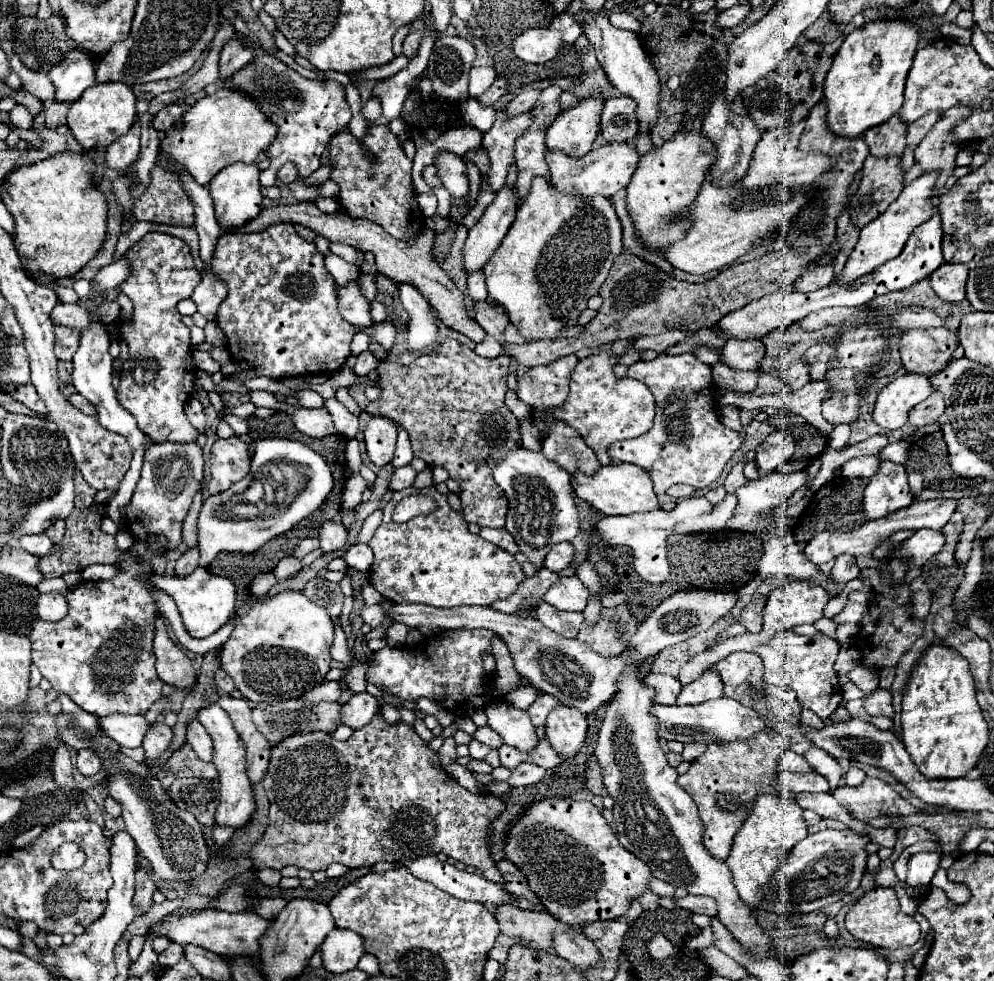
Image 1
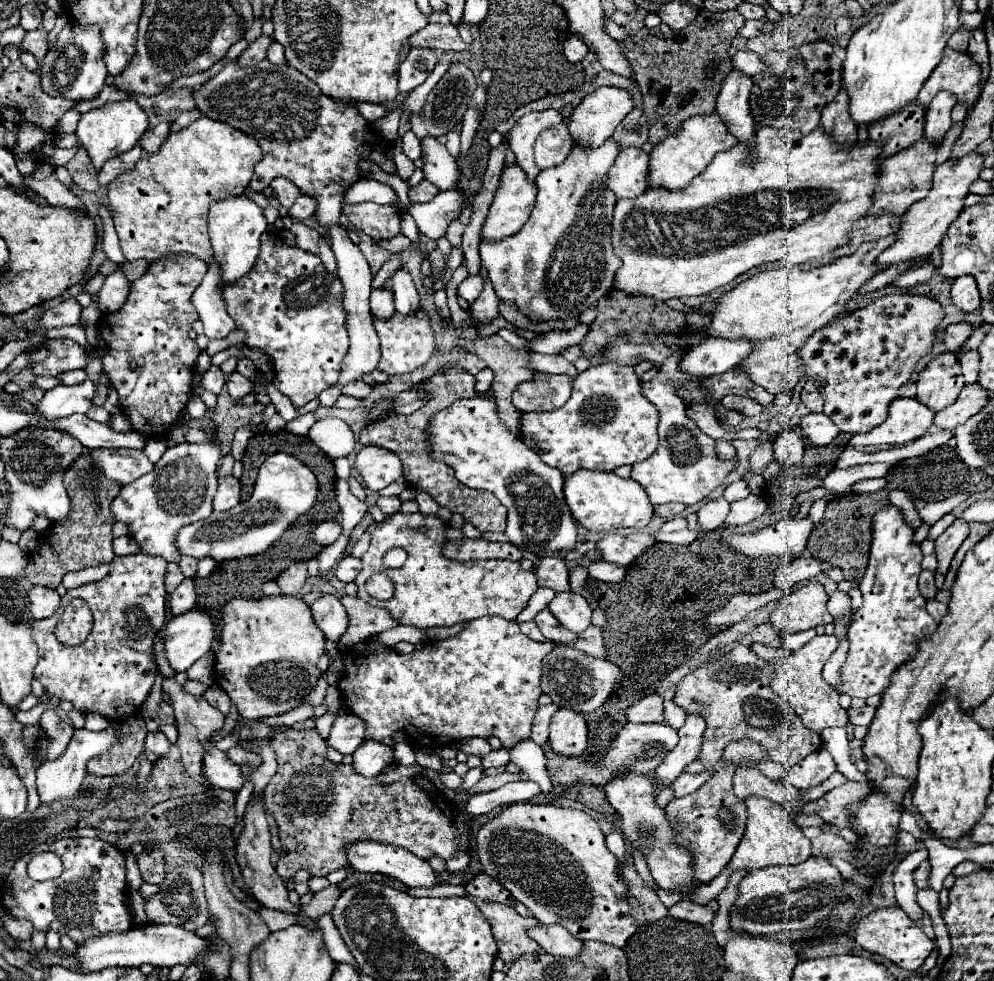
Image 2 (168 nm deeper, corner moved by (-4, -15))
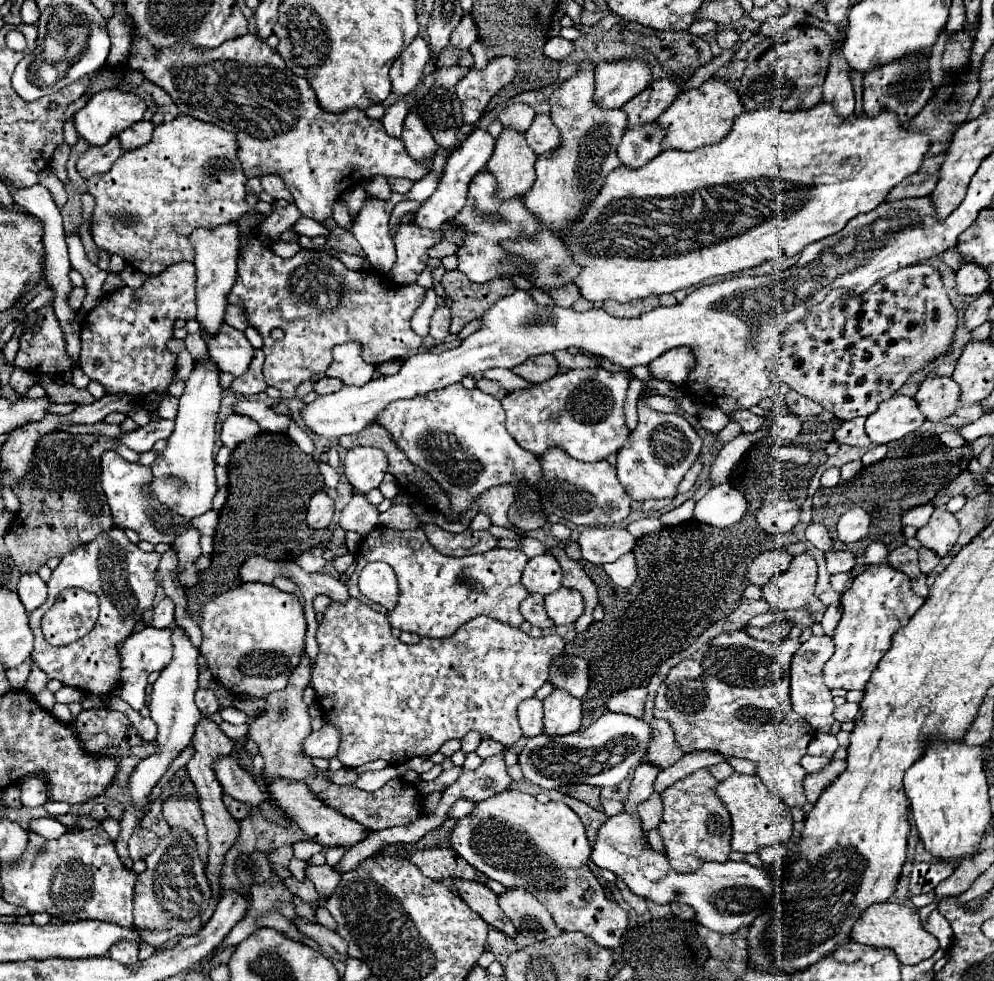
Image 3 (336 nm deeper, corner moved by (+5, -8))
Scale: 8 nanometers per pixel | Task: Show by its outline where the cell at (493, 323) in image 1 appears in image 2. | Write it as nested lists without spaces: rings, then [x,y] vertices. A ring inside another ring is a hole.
[[[484,279],[484,289],[480,293],[480,299],[474,301],[474,305],[470,305],[470,315],[474,317],[474,323],[476,325],[492,323],[496,317],[500,317],[498,305],[500,305],[500,299],[494,295],[490,279]]]

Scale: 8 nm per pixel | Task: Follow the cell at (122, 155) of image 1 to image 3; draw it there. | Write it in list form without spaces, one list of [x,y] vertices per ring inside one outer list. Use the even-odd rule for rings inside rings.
[[[113,138],[109,140],[105,146],[91,146],[77,162],[77,172],[81,174],[81,178],[89,178],[93,174],[103,174],[107,172],[113,162],[123,154],[119,140]]]

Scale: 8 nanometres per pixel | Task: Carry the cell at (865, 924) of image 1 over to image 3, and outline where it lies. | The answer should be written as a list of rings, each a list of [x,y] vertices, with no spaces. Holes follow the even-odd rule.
[[[883,902],[883,904],[869,906],[863,912],[863,916],[857,920],[857,924],[853,926],[851,938],[859,944],[891,948],[897,954],[897,958],[901,960],[901,964],[919,964],[923,960],[931,958],[939,948],[937,938],[933,934],[929,934],[927,930],[923,930],[923,926],[919,922],[919,912],[911,906],[895,904],[895,902]]]

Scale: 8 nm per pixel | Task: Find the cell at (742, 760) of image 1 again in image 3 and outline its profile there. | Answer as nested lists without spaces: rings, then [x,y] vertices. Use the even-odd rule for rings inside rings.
[[[697,770],[691,776],[687,776],[685,780],[675,782],[665,792],[661,792],[663,818],[661,818],[659,830],[663,836],[667,858],[677,872],[693,872],[699,864],[709,862],[709,860],[713,860],[713,862],[727,862],[729,860],[729,854],[731,854],[731,816],[725,810],[723,802],[715,796],[715,784],[717,784],[717,780],[709,774],[709,770]]]

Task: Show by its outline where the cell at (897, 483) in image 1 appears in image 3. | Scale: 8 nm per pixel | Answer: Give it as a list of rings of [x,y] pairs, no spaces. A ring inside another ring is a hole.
[[[883,542],[869,544],[865,552],[867,570],[859,574],[851,588],[841,596],[843,606],[843,618],[839,620],[833,642],[835,642],[835,654],[823,668],[825,684],[829,688],[843,688],[843,690],[863,690],[869,682],[873,670],[877,668],[879,660],[885,656],[885,652],[891,648],[893,634],[903,628],[909,618],[923,606],[925,598],[917,596],[911,590],[911,580],[907,574],[893,570],[887,564],[889,552]]]

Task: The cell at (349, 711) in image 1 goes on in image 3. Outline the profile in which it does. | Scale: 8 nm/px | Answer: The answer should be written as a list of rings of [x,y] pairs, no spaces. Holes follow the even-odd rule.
[[[325,724],[319,732],[311,732],[303,740],[303,752],[309,758],[333,758],[339,748],[339,732],[331,724]]]

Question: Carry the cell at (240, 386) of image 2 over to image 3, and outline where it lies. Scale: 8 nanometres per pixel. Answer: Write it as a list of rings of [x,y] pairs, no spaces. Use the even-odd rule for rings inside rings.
[[[257,350],[255,354],[255,362],[249,366],[249,370],[235,378],[233,380],[233,386],[231,390],[239,396],[253,396],[253,394],[261,394],[265,392],[267,384],[263,380],[263,372],[261,372],[261,366],[263,366],[263,350]]]

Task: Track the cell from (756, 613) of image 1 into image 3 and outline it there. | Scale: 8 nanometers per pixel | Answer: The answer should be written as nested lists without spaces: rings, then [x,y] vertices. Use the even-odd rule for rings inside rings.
[[[781,620],[775,624],[769,624],[765,628],[745,628],[745,632],[757,640],[765,640],[765,642],[781,642],[789,636],[791,630],[791,622],[789,620]]]

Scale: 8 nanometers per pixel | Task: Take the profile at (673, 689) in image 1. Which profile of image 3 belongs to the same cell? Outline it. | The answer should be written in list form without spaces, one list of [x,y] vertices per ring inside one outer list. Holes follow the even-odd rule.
[[[645,686],[627,688],[627,690],[621,690],[621,692],[613,694],[613,696],[607,700],[607,710],[641,718],[641,716],[643,716],[645,698],[647,698],[647,688],[645,688]]]

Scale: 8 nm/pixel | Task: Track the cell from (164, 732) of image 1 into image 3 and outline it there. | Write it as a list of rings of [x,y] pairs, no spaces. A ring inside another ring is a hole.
[[[143,718],[137,726],[137,732],[139,732],[139,736],[143,738],[143,740],[147,740],[147,742],[151,742],[151,740],[155,740],[155,734],[157,734],[157,724],[151,720],[151,718]]]

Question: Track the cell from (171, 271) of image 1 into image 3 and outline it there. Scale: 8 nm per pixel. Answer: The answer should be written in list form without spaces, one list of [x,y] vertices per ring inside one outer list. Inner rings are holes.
[[[191,262],[173,264],[157,276],[149,276],[139,290],[125,286],[103,296],[81,324],[81,370],[103,384],[109,394],[141,398],[151,390],[167,390],[175,376],[175,354],[165,344],[173,338],[175,320],[195,318],[195,310],[195,268]]]

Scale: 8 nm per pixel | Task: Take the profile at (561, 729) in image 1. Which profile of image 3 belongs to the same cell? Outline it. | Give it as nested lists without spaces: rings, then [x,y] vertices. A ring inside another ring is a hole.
[[[553,690],[545,700],[545,734],[573,734],[581,728],[581,700],[565,690]]]

